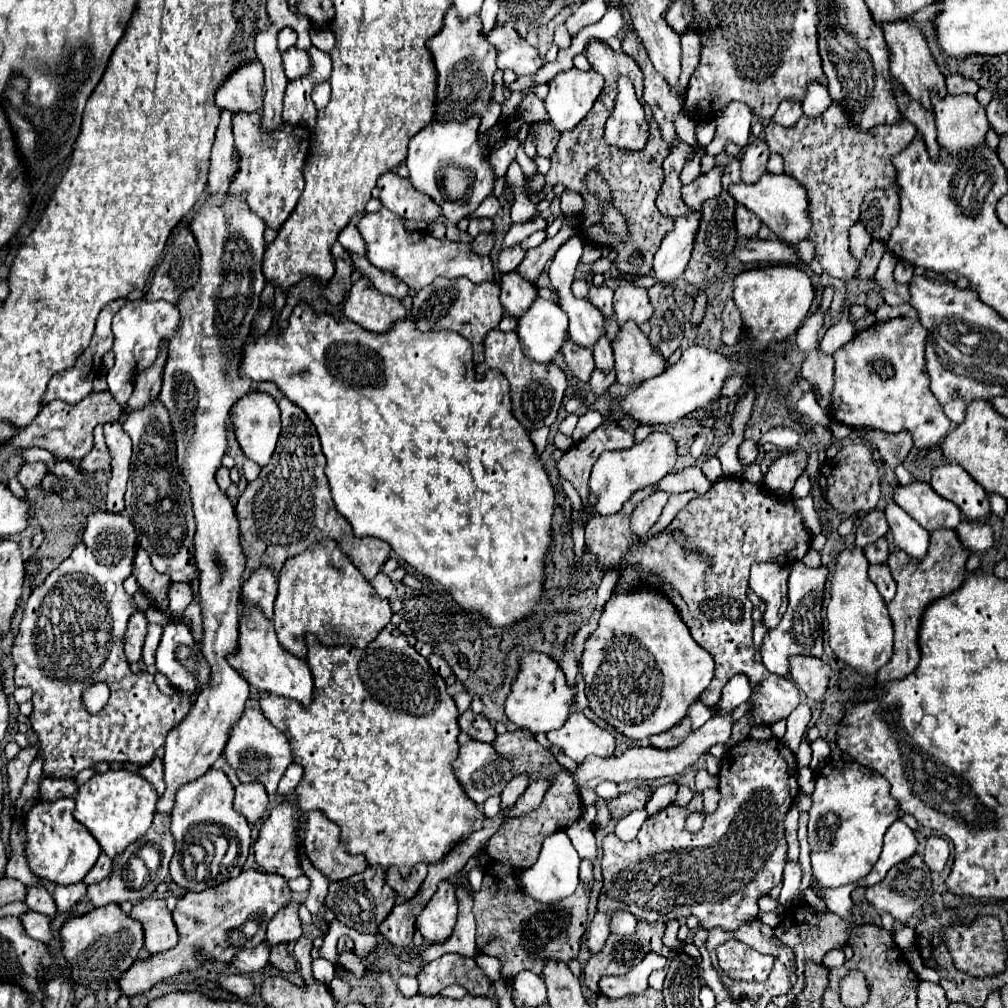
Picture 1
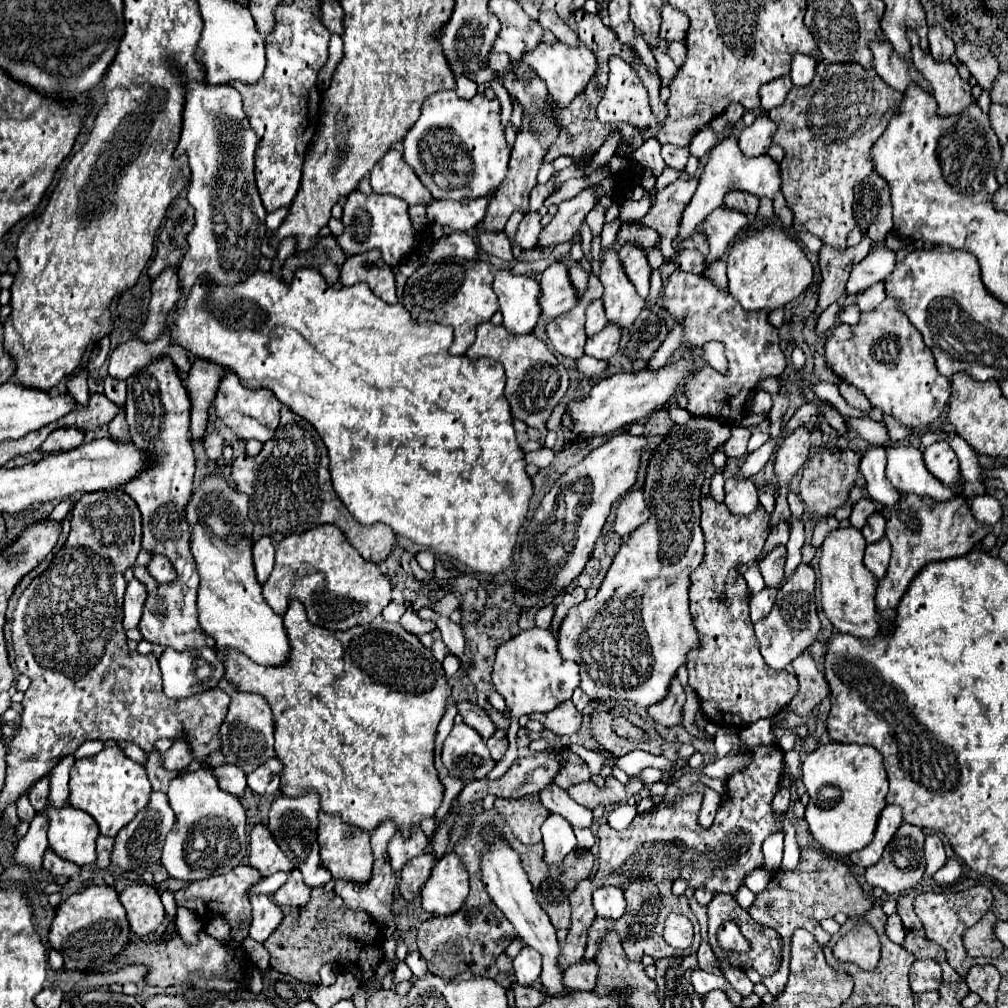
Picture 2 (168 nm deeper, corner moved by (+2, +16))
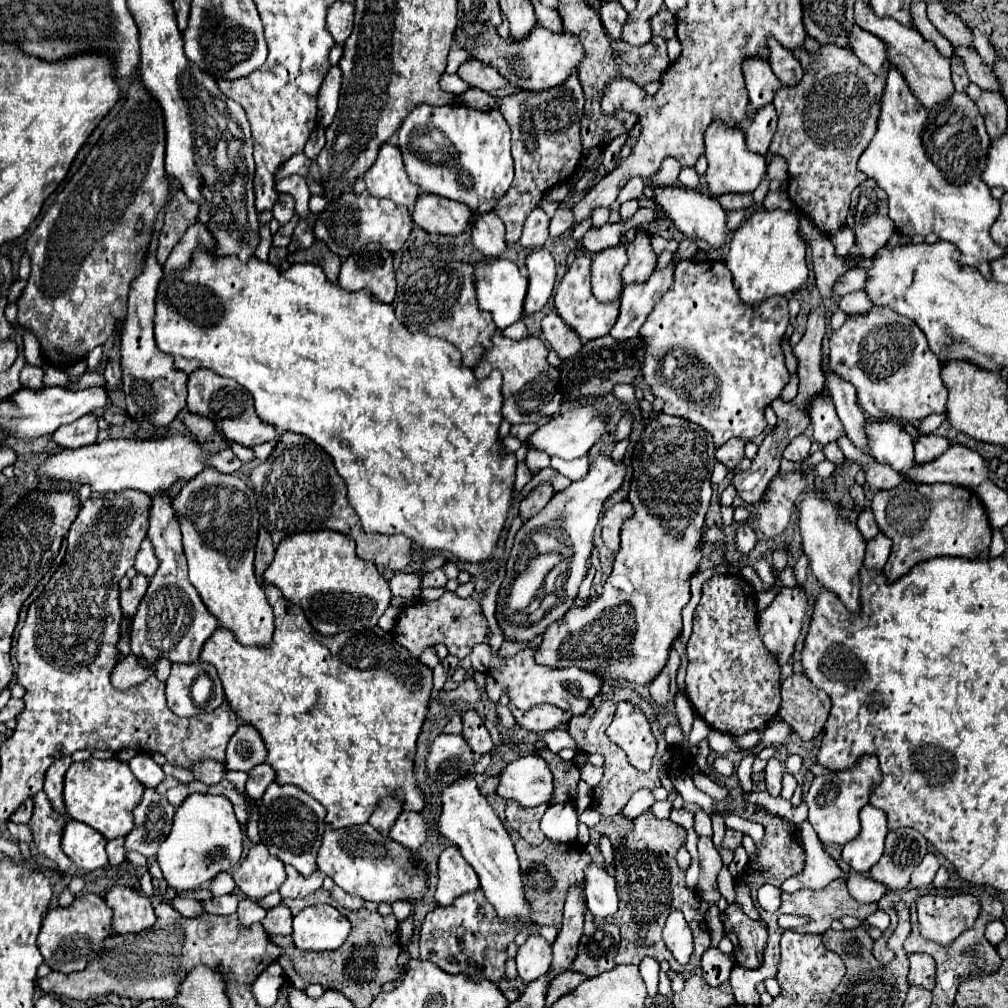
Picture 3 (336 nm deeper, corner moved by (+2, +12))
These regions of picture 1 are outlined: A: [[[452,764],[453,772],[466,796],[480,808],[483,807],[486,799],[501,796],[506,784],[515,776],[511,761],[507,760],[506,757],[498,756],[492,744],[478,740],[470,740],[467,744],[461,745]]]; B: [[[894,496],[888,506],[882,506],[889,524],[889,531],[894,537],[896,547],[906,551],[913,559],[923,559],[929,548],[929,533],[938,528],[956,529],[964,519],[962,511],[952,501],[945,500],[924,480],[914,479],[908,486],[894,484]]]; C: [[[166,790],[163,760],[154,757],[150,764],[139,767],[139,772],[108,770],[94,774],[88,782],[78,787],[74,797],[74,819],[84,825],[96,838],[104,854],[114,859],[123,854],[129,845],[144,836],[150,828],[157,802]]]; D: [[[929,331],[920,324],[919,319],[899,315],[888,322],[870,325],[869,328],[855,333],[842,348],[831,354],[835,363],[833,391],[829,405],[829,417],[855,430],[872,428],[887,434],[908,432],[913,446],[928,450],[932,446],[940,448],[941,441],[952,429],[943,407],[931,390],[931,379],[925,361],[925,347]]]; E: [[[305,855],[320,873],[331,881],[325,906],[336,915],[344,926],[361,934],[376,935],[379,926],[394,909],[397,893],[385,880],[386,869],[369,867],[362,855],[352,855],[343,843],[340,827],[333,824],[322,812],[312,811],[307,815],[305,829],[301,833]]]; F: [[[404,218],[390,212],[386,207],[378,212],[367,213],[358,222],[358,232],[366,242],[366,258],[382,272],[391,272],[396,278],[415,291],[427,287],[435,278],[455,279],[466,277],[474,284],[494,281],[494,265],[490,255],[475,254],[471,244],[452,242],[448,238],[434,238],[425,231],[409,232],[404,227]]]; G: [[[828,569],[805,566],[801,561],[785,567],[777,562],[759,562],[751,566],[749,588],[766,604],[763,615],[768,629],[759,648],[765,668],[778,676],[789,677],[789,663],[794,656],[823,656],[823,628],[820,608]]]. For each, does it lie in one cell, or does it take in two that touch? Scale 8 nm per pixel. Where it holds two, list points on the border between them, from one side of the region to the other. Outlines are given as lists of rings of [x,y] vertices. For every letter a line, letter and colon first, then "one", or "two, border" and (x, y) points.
A: one
B: two, border (891, 499), (910, 516), (929, 532)
C: two, border (138, 773), (152, 786), (159, 796)
D: one
E: two, border (369, 867), (344, 879), (331, 882)
F: one
G: two, border (790, 568), (786, 585), (787, 605), (782, 611), (779, 621), (773, 628), (768, 629)

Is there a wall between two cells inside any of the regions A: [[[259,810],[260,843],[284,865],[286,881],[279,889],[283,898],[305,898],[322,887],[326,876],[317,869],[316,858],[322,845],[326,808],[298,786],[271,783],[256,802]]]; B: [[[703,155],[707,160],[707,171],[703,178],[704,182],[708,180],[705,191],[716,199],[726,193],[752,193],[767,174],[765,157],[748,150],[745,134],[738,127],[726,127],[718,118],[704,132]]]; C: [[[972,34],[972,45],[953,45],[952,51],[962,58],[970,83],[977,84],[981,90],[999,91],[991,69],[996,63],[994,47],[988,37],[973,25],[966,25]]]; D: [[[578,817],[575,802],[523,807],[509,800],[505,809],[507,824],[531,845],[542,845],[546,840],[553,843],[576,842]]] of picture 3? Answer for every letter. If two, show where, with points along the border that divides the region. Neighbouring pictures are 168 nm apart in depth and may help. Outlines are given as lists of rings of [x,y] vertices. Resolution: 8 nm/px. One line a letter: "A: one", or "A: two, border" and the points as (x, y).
A: two, border (285, 865), (291, 865), (304, 876), (317, 869)
B: one
C: two, border (972, 45), (981, 59), (991, 68)
D: two, border (549, 805), (539, 822), (539, 828), (546, 839)

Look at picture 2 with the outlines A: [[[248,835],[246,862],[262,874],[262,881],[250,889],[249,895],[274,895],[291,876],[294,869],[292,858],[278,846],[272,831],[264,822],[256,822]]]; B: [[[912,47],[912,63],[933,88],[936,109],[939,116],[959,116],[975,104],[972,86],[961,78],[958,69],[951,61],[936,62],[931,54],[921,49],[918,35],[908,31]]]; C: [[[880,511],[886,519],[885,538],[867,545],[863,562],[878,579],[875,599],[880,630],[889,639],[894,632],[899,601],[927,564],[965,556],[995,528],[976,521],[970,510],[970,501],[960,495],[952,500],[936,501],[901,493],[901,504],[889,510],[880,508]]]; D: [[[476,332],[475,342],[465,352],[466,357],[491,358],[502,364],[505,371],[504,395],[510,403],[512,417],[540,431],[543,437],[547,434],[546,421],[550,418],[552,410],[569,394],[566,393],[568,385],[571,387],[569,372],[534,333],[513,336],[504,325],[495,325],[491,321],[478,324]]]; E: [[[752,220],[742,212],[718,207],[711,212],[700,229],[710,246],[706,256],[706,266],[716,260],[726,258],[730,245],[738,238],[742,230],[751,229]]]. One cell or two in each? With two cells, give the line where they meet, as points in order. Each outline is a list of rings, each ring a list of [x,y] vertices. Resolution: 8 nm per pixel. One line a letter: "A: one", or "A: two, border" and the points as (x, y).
A: two, border (290, 872), (280, 870), (263, 877)
B: one
C: two, border (885, 536), (889, 542), (891, 553), (886, 572), (878, 581)
D: one
E: one

